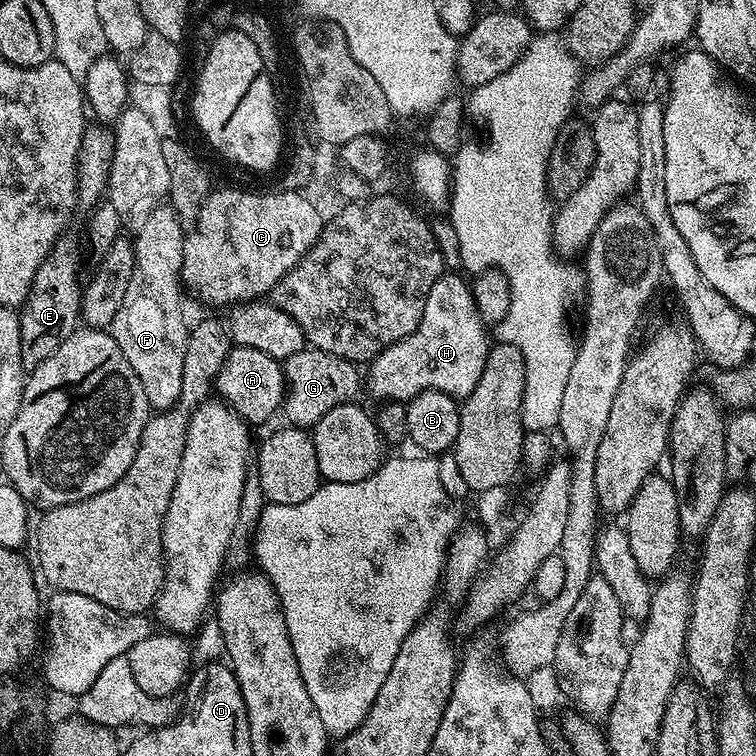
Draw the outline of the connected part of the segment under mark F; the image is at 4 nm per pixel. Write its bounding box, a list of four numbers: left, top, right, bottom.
[111,203,189,412]

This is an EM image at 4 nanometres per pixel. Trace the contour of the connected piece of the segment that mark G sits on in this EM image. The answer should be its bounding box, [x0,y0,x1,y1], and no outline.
[282,346,362,429]

